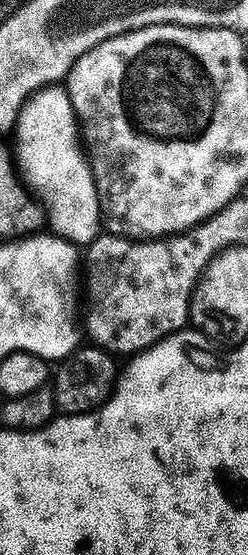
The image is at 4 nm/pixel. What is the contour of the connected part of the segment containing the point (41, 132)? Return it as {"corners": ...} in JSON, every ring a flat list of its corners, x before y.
{"corners":[[56,86,37,93,21,112,19,132,23,145,21,156,18,156,19,165,26,178,28,173,27,181,32,181,45,196,43,205,50,206,46,216,54,225,60,226,54,230,55,237,63,238,77,248,91,246,102,234,100,194,96,190,91,165,78,141,76,113,67,89]]}

